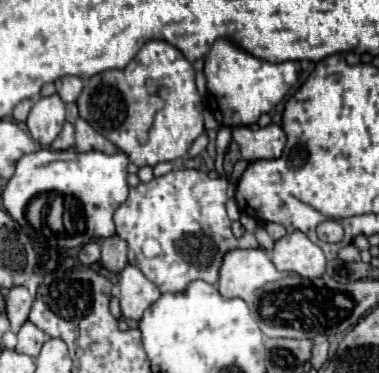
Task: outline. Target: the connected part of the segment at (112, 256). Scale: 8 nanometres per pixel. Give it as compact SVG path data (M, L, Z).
M109 236L101 242L101 262L107 270L119 274L127 266L127 242L119 236Z

